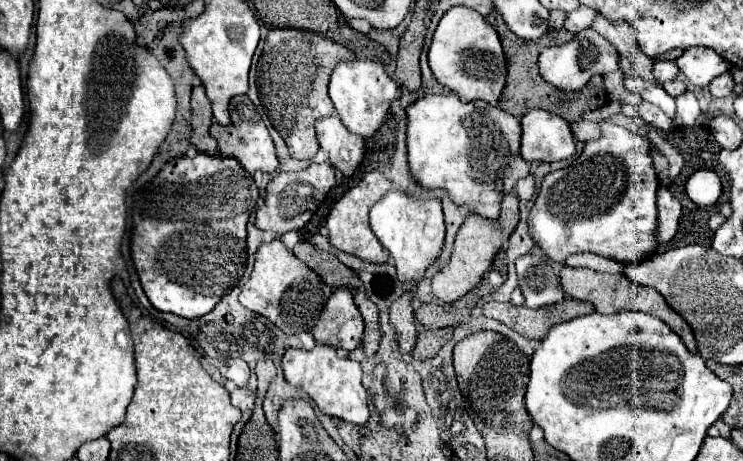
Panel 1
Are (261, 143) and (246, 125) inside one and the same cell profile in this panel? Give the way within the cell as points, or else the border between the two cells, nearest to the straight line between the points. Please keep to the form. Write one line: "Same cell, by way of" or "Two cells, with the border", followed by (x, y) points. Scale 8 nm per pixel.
Same cell, by way of (261, 138)

